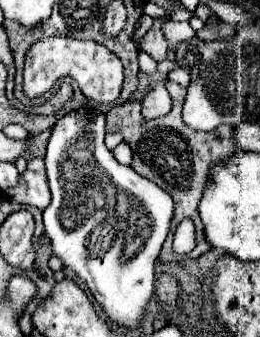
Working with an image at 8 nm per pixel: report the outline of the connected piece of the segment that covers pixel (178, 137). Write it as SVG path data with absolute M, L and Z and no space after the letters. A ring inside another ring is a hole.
M169 82L169 94L173 98L173 108L167 116L139 122L139 102L127 100L125 104L113 106L107 112L107 130L109 132L119 130L125 136L125 142L133 150L131 168L137 170L139 174L143 174L145 178L153 180L157 186L165 188L173 196L175 216L171 220L171 230L169 230L169 236L165 240L163 248L161 248L159 260L161 262L179 262L179 260L187 260L187 258L199 258L201 254L205 254L211 248L205 240L205 234L203 234L203 224L201 224L201 218L197 212L197 204L201 200L203 186L207 182L211 164L235 154L237 146L235 146L235 130L231 126L217 126L215 130L209 130L209 132L197 132L181 120L181 106L183 106L183 98L185 98L185 88L181 84ZM183 218L189 218L195 222L197 246L195 246L195 254L181 256L181 254L173 252L171 242L173 242L175 228Z

